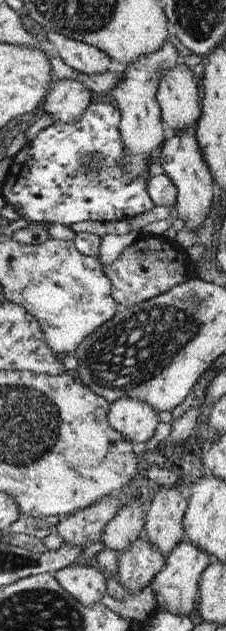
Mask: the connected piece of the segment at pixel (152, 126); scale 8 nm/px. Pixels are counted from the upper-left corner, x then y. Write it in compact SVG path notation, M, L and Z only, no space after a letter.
M166 41L158 50L148 53L148 56L141 56L124 68L120 84L108 93L109 98L114 100L123 112L123 120L120 123L120 141L124 144L125 150L123 160L119 161L123 168L124 182L130 182L134 177L141 177L148 171L150 158L154 158L160 153L160 148L168 136L166 128L163 126L162 110L156 101L156 94L160 78L164 76L166 70L176 66L180 59L176 47Z

